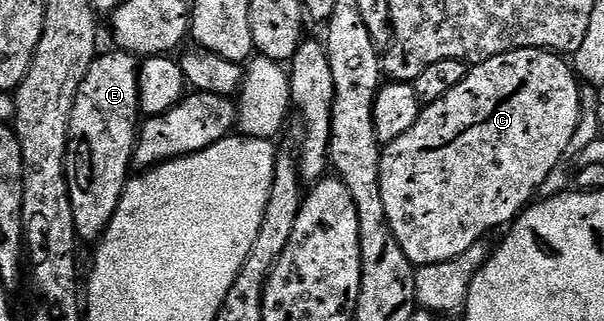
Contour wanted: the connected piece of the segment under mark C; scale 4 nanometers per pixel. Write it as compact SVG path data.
M516 49L503 55L495 55L491 59L474 64L470 68L467 79L459 83L459 87L447 91L443 99L435 99L435 103L424 106L415 119L415 127L411 131L399 135L390 145L384 146L379 163L379 191L383 191L383 207L387 211L387 223L391 231L395 231L395 239L399 239L399 247L415 267L431 263L447 263L447 259L455 259L455 255L463 255L467 247L477 241L488 238L492 229L508 226L522 209L526 208L540 194L543 179L551 175L562 164L561 161L569 153L571 139L575 139L575 131L581 118L581 91L583 85L572 64L564 56L547 49Z

